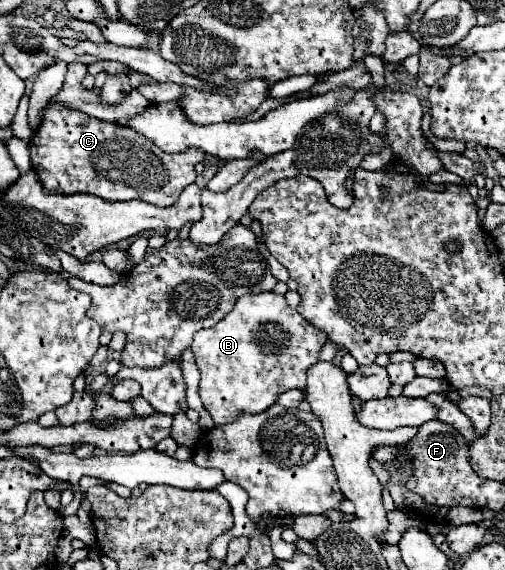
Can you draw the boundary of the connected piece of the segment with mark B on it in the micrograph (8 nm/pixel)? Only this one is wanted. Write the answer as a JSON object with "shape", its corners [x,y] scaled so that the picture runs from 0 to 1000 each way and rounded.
{"shape":[[[511,514],[475,521],[463,542],[440,563],[432,563],[416,577],[392,581],[376,609],[396,647],[396,700],[404,707],[404,718],[420,728],[428,746],[448,746],[483,725],[523,725],[562,686],[602,686],[606,651],[610,644],[630,637],[630,619],[646,598],[650,588],[610,567],[598,553],[590,553],[590,546],[566,532],[562,518]]]}

